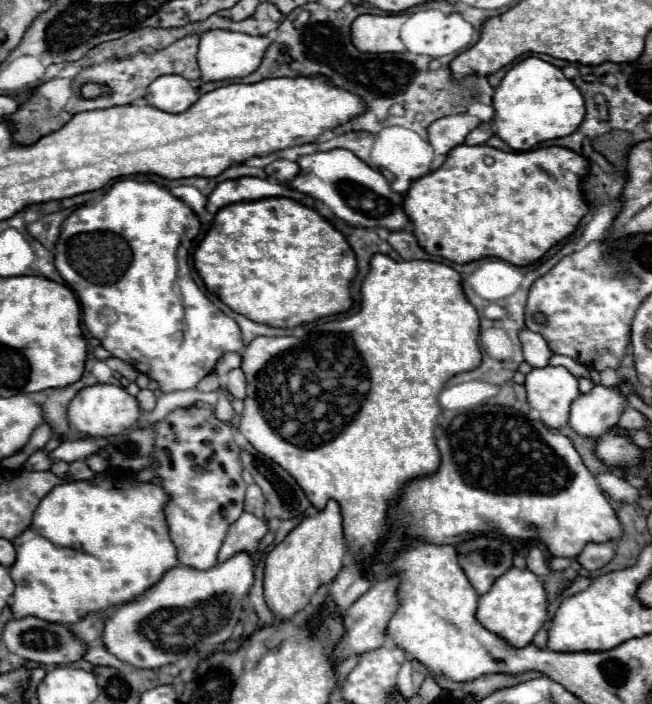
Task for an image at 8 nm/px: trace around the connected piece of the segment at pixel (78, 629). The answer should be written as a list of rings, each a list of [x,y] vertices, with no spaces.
[[[93,612],[93,614],[85,616],[81,622],[73,624],[71,630],[73,630],[73,634],[77,634],[85,644],[93,644],[97,638],[101,638],[103,628],[105,628],[105,620],[107,620],[107,612]]]

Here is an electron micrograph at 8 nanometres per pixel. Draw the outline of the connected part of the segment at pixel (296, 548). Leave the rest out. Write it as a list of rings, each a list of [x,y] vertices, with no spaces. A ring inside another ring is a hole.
[[[335,500],[311,518],[305,518],[293,528],[287,538],[277,544],[265,560],[265,602],[279,620],[291,620],[295,614],[305,610],[311,596],[323,586],[331,584],[343,568],[345,538],[341,526],[341,512]]]

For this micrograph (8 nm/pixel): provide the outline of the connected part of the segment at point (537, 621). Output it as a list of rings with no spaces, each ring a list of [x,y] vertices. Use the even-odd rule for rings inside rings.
[[[509,568],[497,582],[491,586],[487,594],[479,598],[477,608],[477,620],[483,628],[503,638],[513,648],[525,648],[531,644],[533,636],[539,632],[539,628],[545,622],[547,614],[547,596],[541,580],[529,572],[519,568]]]

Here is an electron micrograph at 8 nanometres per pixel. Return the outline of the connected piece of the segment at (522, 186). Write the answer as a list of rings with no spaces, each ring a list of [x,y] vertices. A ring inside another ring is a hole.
[[[461,144],[449,152],[441,168],[411,184],[405,194],[405,212],[415,226],[417,242],[433,256],[443,256],[457,264],[495,256],[513,266],[527,266],[567,238],[589,212],[589,202],[581,192],[581,180],[589,176],[589,170],[591,164],[585,156],[561,146],[545,146],[515,154],[487,144]]]

